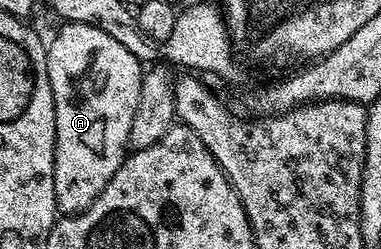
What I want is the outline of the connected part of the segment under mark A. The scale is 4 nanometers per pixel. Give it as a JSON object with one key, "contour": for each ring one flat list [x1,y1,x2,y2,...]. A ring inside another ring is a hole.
{"contour":[[62,22,62,26,57,31,57,36,53,40,48,40,45,56,47,57,47,77,51,81,51,93,55,101,55,161,53,162,53,176,55,177,55,201,57,202,58,212,62,216,79,215,93,204,103,193,103,189,115,177,115,173,121,168,121,162,127,158,127,150,130,146,129,134,133,118,137,112,137,106,141,98,139,89,141,88,141,77,143,74,143,64,132,56,123,45,115,41,111,34,103,32,95,24]]}

